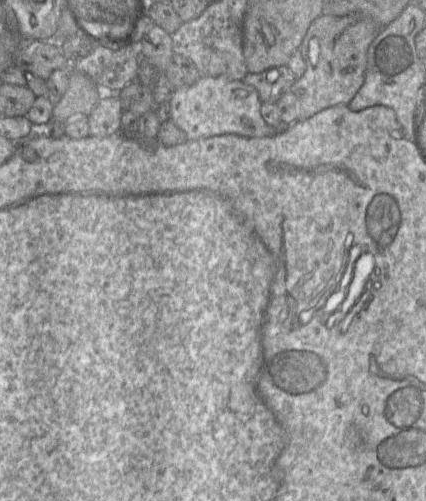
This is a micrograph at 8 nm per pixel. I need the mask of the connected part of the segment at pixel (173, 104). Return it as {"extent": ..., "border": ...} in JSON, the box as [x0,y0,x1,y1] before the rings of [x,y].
{"extent":[162,76,291,140],"border":[[[218,76],[218,77],[200,77],[196,81],[196,83],[194,83],[191,86],[182,86],[180,88],[176,88],[172,91],[169,101],[162,104],[167,104],[168,112],[169,112],[169,120],[172,121],[180,130],[182,130],[185,133],[187,140],[196,140],[196,139],[201,139],[216,135],[224,135],[224,134],[233,134],[245,138],[264,138],[264,137],[274,136],[282,132],[286,128],[286,126],[291,126],[291,125],[283,125],[283,124],[273,127],[268,126],[263,121],[260,114],[261,103],[262,102],[259,98],[258,92],[254,87],[243,83],[241,80],[232,80],[232,79],[228,79],[226,76]]]}

